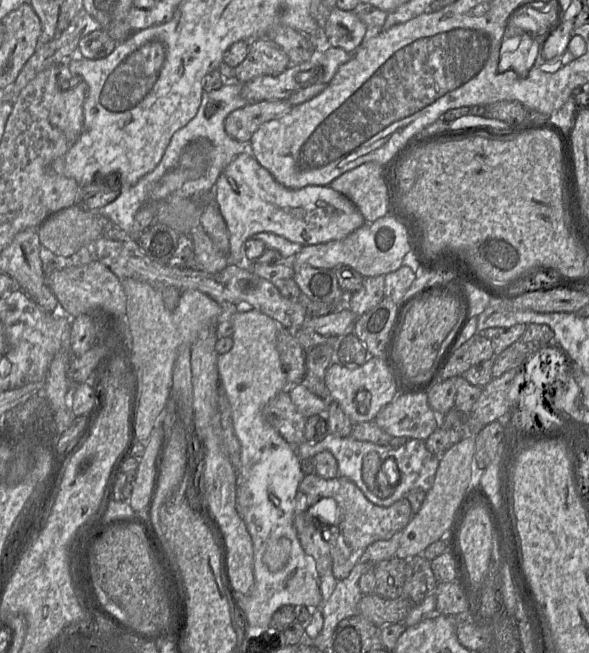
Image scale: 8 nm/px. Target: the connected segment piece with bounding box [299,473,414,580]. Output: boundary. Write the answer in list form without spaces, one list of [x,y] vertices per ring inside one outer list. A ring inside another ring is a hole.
[[[316,473],[304,476],[299,491],[306,496],[333,498],[340,511],[340,522],[336,526],[324,527],[323,538],[331,545],[332,570],[337,580],[348,577],[359,562],[366,548],[379,540],[389,540],[403,530],[413,517],[411,505],[406,498],[396,501],[389,507],[371,503],[363,492],[348,478],[337,476],[325,479]]]

